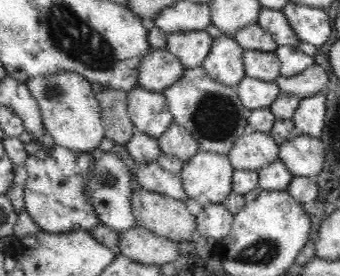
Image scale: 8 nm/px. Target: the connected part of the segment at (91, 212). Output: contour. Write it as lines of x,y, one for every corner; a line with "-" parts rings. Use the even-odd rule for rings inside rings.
54,145
43,147
25,161
27,180
24,190
25,211
48,233
66,233
83,229
87,232
102,224
92,202
84,195
84,186
95,172
95,163
87,152

